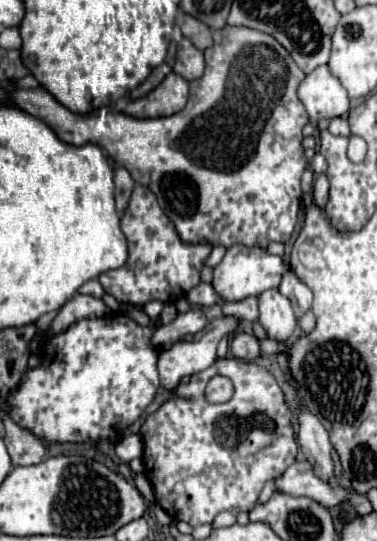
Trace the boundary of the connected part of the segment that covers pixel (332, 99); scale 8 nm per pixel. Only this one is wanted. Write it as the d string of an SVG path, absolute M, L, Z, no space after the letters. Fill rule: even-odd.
M318 66L298 88L298 98L306 106L310 118L338 118L350 108L350 98L340 80L328 66Z

